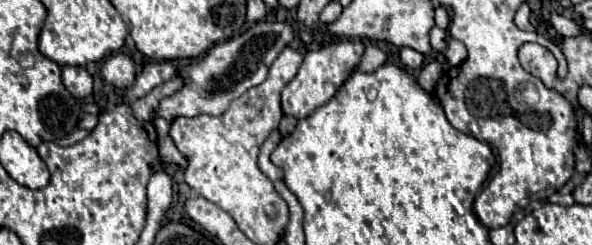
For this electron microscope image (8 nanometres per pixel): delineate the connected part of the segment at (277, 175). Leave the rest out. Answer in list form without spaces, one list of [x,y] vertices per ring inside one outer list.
[[[276,130],[276,132],[272,132],[272,134],[268,136],[268,140],[266,140],[266,142],[262,144],[262,148],[260,148],[258,166],[260,166],[260,170],[262,170],[270,180],[282,180],[282,178],[284,178],[282,168],[278,168],[278,166],[270,160],[270,154],[272,154],[272,150],[278,146],[280,140],[282,140],[282,138],[280,138],[280,134],[278,134],[278,130]]]

